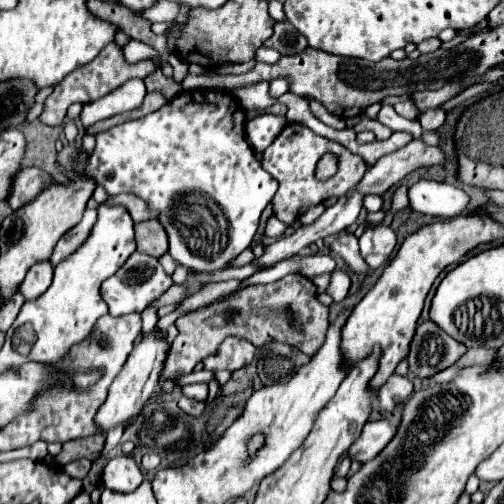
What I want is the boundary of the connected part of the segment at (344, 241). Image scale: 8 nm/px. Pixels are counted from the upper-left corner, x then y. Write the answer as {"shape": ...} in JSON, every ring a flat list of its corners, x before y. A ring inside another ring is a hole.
{"shape":[[343,232,331,244,331,250,337,252,345,260,345,264,349,266,351,272,355,272,355,274,369,274,371,272,371,266,363,260,363,256,359,252,359,240,357,240,357,236]]}

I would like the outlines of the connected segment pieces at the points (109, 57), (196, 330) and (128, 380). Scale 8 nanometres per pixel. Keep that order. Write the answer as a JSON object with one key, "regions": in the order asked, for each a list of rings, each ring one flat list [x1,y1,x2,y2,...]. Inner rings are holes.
{"regions":[[[111,42,111,44,107,44,99,52,99,56,91,64,85,64,85,66,77,68,61,84,55,86,55,90,51,92,51,96,45,100,45,108,43,108,41,116,39,116,39,120,43,124,47,124,47,126,61,126,65,122,65,118,67,118,67,108,71,104,75,104,75,102,83,102,83,104,85,102,95,102,95,100,103,98,105,94,113,92,115,88,119,88,123,82,131,80,131,78,145,78,147,74,151,74,155,70,155,66,157,64,153,60,149,60,149,58,147,60,139,60,135,64,129,64,125,60,125,56,123,56,121,46,117,46,115,42]],[[289,274,273,284,247,286,227,300,187,312,185,316,177,318,175,326,179,334,173,340,165,362,165,376,171,380,175,378,175,372,191,372,199,360,217,352,217,348,229,336,249,340,255,348,263,348,267,342,283,342,313,356,325,342,329,308,317,300,317,288,309,278,301,274]],[[149,332,145,334,143,342,133,348,133,352,129,354,123,370,119,372,119,376,113,380,113,384,109,386,109,394,107,400,101,404,101,410,95,416,95,424,99,426,99,432,107,434,111,428,115,426,125,426,133,416,139,416,145,402,153,396,155,392,155,384,159,380,159,372,163,368,163,360,167,354,167,342,163,334,157,332]]]}

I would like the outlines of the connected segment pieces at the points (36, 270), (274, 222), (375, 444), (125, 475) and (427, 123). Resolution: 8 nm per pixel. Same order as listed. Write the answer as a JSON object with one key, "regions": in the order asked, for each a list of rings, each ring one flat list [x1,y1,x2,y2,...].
{"regions":[[[39,262,27,272,23,284,19,286,19,292,25,296,25,300,37,300,37,296,41,296,49,288,51,280,53,280,51,262]],[[272,215,268,220,265,226,265,236,269,238,279,238,279,236,283,236,283,232,287,230,287,226,285,224,281,224,277,218]],[[377,420,377,422,367,422,363,426,363,432,359,440,349,448,349,456,359,462,369,462,373,460,391,440,393,434,397,434,397,424,389,420]],[[117,456,103,468,103,486,115,492,133,492,143,482,143,472,131,456]],[[427,110,421,118,419,118,421,126,425,130,433,130,433,128,439,128,443,122,445,122,445,110]]]}

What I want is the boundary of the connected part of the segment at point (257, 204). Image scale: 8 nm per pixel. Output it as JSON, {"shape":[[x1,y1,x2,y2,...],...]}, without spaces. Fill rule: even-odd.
{"shape":[[183,90,159,110,101,132,87,160,85,174,101,184,109,196,121,192,141,196,157,212,157,220,169,236,169,254,175,262,197,272,221,270,251,246,261,214,277,192,277,180,261,168,245,140,245,124,245,112,229,92]]}

